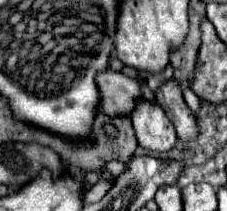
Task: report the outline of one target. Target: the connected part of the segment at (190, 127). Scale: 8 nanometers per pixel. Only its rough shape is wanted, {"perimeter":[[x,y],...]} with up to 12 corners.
{"perimeter":[[176,80],[156,92],[182,142],[198,136],[196,116]]}

